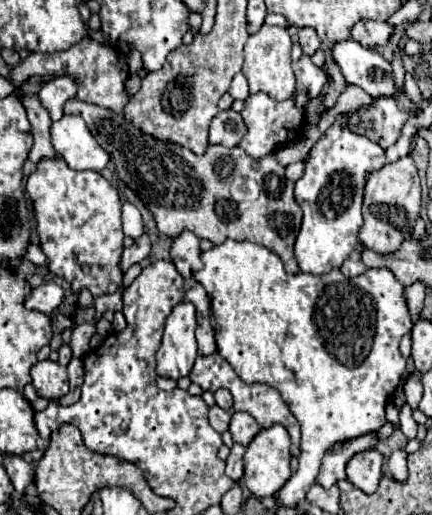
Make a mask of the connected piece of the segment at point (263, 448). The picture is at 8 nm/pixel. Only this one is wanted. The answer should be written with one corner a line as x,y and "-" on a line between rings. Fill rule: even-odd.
273,425
269,429
261,429
255,439
249,443
247,453
243,457
245,463
245,485
247,489
255,495
255,497
271,497
275,495
285,481
289,481
291,477
291,469
289,469
289,461
291,461
291,453
289,453
289,433
283,425

